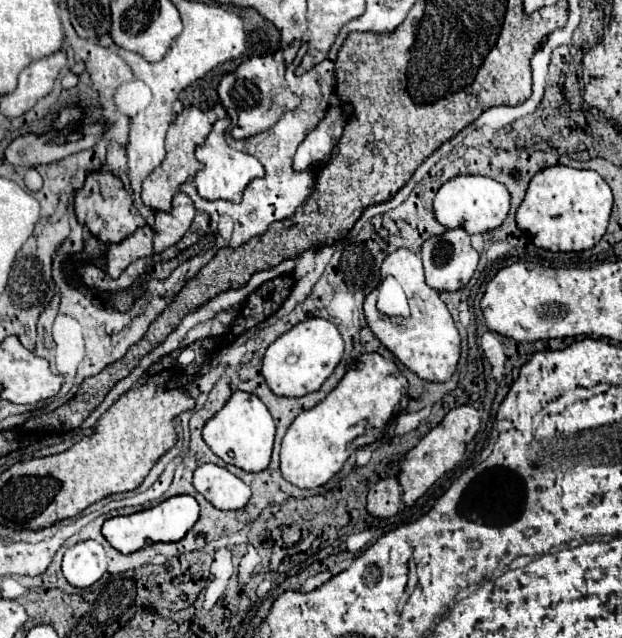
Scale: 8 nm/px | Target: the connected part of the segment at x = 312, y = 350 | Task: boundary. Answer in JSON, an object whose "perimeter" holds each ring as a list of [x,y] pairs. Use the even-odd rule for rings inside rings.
{"perimeter":[[[310,318],[296,324],[286,334],[278,336],[266,350],[262,360],[262,376],[270,390],[278,396],[306,396],[316,392],[324,380],[334,372],[344,352],[344,340],[334,326],[334,322],[326,318]]]}

